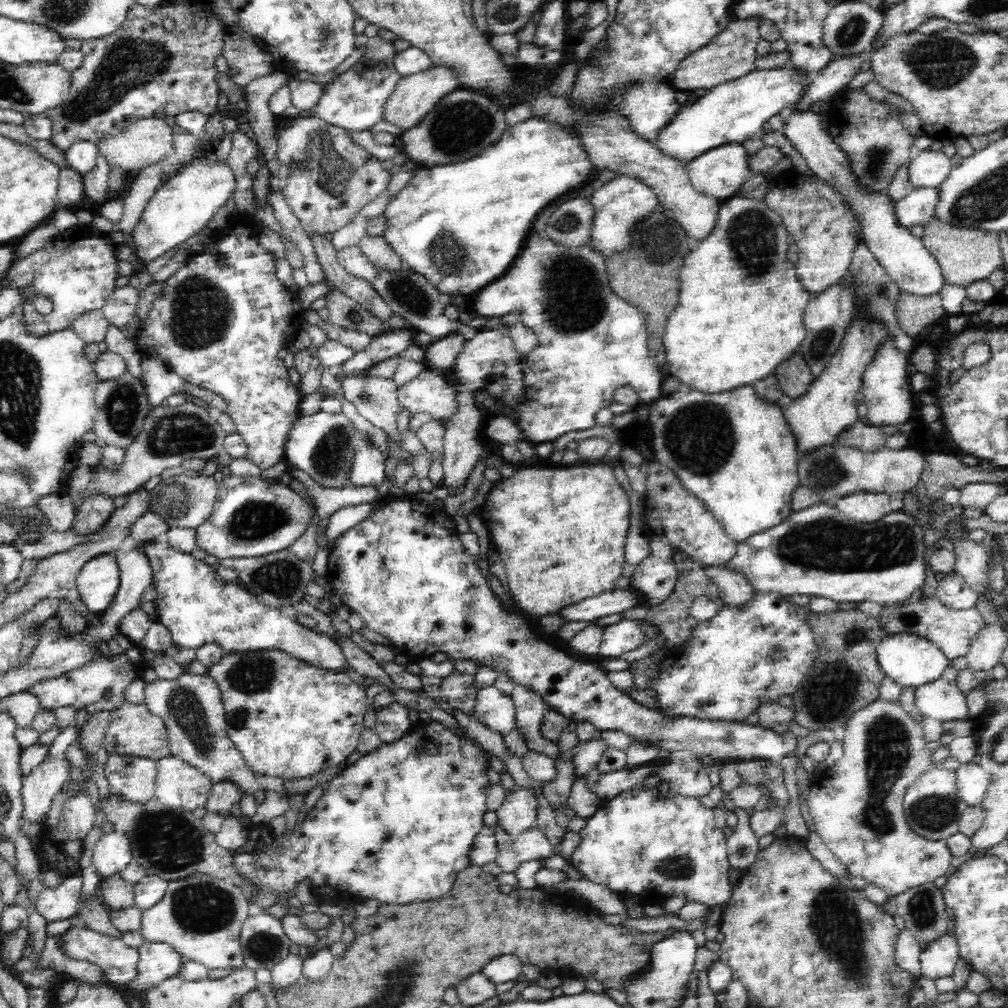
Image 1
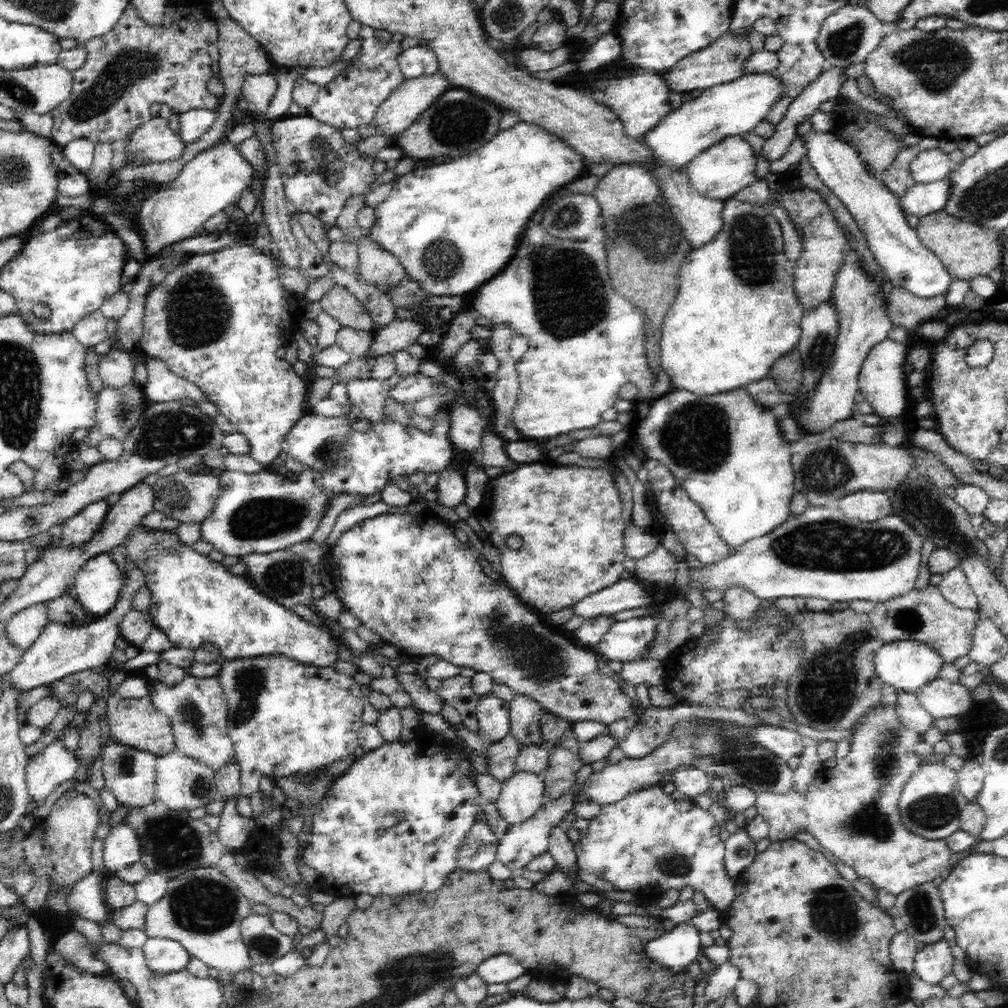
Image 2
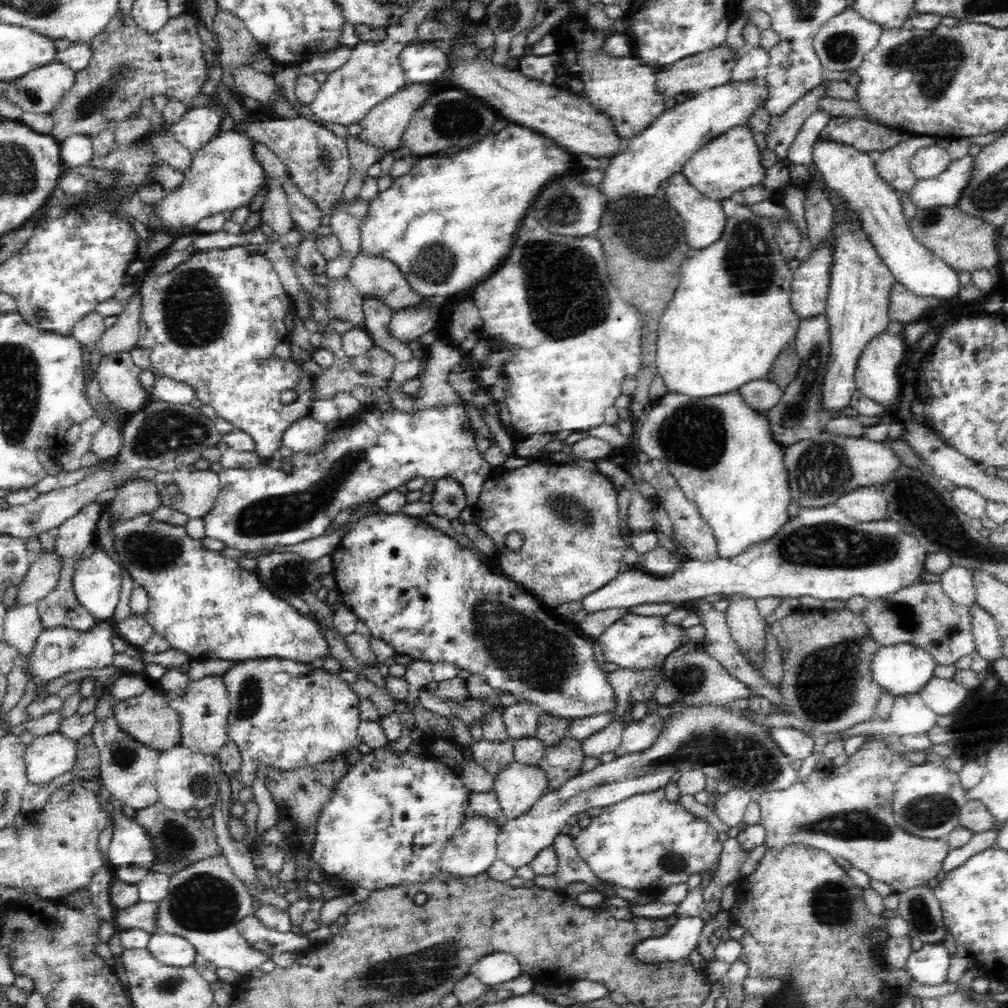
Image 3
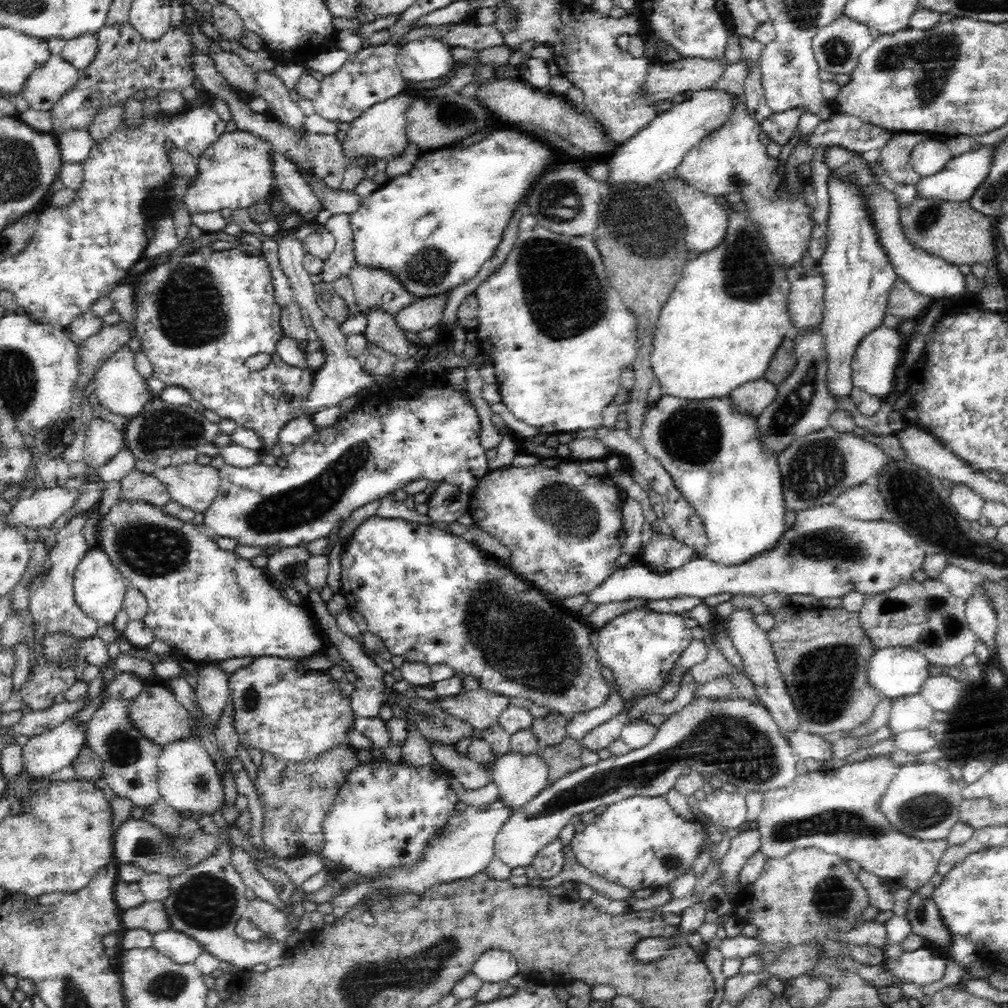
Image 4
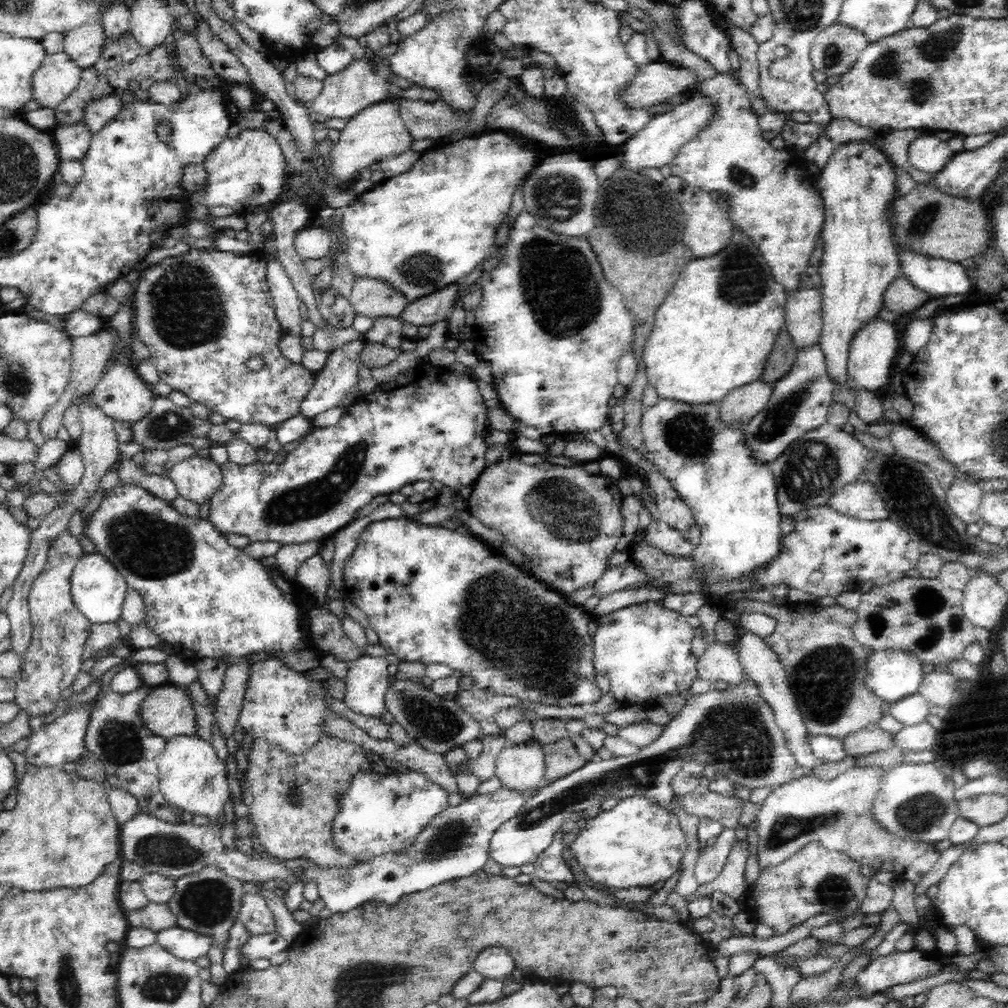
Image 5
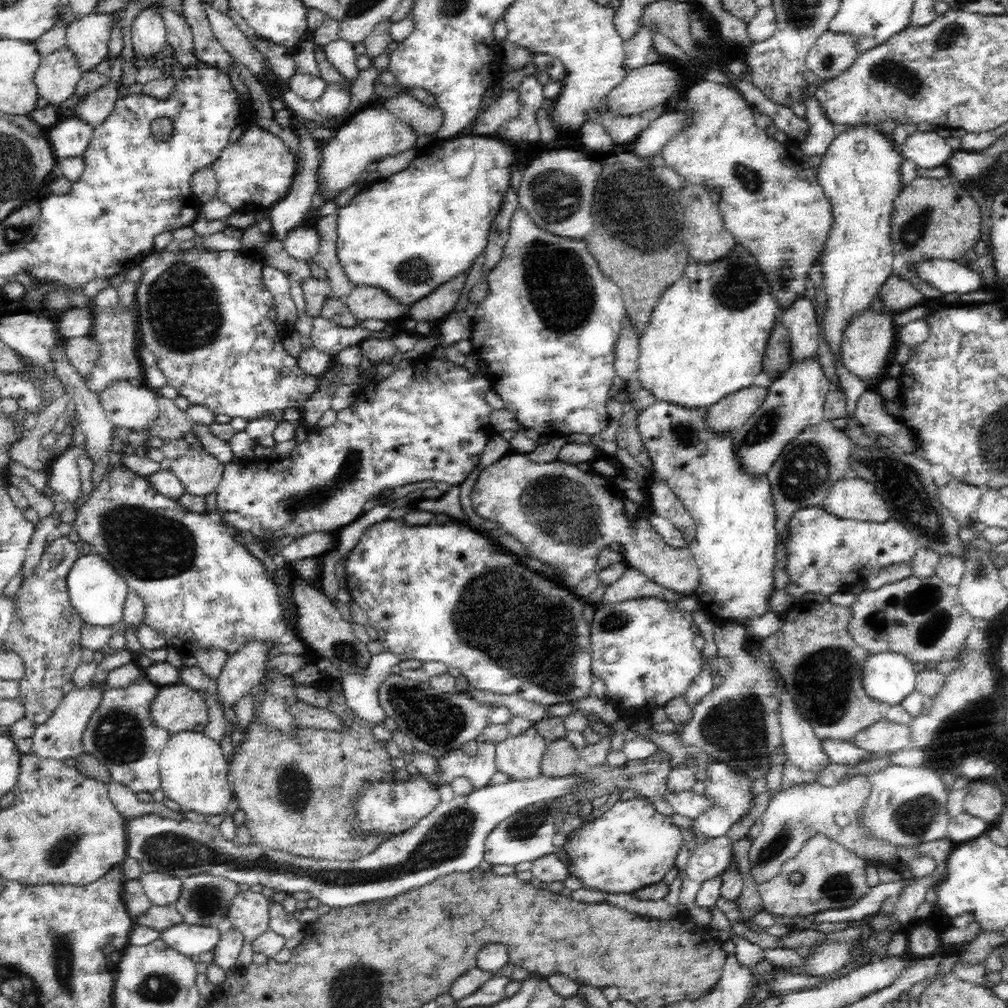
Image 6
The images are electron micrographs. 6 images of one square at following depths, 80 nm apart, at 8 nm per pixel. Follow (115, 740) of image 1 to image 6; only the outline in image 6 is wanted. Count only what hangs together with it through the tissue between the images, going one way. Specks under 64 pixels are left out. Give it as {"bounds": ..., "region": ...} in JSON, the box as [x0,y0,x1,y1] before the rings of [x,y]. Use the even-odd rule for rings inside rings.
{"bounds":[150,685,208,737],"region":[[[186,685],[161,686],[158,698],[150,704],[150,717],[158,728],[166,729],[170,737],[183,731],[203,732],[208,724],[208,713],[203,696]]]}

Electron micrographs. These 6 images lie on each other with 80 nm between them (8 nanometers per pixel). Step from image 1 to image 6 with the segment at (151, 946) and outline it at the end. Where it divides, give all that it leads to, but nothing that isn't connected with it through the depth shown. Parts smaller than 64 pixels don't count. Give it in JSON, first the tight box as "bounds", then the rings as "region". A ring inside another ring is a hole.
{"bounds":[160,922,221,956],"region":[[[183,922],[163,930],[160,939],[184,956],[199,956],[214,949],[221,933],[215,926]]]}

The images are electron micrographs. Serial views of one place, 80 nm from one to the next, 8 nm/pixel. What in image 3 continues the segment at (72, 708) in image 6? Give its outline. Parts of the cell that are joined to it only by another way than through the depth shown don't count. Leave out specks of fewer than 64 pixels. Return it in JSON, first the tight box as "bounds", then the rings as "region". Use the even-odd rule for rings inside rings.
{"bounds":[25,732,77,787],"region":[[[54,732],[37,737],[26,745],[25,765],[27,781],[42,787],[62,776],[74,772],[77,758],[77,741],[73,742],[64,734]]]}

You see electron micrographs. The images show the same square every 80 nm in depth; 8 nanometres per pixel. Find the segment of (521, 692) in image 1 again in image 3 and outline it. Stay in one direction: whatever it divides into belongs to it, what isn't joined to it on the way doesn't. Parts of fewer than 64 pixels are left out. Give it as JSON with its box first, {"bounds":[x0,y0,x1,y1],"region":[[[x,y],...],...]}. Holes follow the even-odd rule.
{"bounds":[503,701,543,740],"region":[[[518,701],[503,709],[503,720],[510,740],[537,737],[538,722],[543,710],[529,701]]]}

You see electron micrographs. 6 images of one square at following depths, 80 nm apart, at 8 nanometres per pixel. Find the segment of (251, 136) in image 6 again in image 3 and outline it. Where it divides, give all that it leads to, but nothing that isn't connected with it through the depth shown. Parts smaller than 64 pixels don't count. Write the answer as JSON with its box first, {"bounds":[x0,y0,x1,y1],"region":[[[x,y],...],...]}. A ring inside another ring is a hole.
{"bounds":[150,130,270,236],"region":[[[236,130],[221,131],[206,143],[200,151],[194,151],[193,162],[176,192],[165,192],[164,198],[156,205],[150,205],[160,219],[162,227],[168,227],[178,236],[197,232],[198,222],[225,210],[235,211],[248,207],[260,190],[269,186],[270,175],[256,157],[256,143],[248,135],[236,134]]]}

